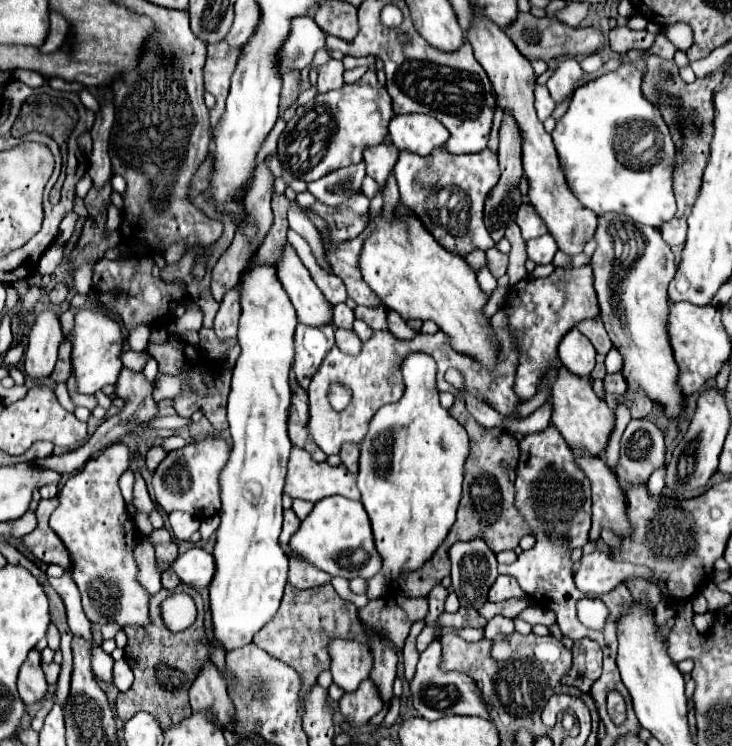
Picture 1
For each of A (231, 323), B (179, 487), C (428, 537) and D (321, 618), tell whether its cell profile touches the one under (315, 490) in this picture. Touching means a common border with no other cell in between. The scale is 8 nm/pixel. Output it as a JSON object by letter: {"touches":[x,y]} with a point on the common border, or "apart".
{"A":"apart","B":"apart","C":{"touches":[357,487]},"D":"apart"}

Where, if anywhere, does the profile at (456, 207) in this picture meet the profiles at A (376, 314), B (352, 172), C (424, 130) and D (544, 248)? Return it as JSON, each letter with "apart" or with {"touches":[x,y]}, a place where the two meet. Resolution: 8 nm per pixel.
{"A":"apart","B":"apart","C":{"touches":[418,153]},"D":"apart"}

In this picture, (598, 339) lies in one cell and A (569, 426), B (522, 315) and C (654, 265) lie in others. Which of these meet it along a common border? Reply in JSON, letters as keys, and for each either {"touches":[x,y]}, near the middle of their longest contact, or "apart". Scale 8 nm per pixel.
{"A":"apart","B":{"touches":[587,318]},"C":{"touches":[606,330]}}

